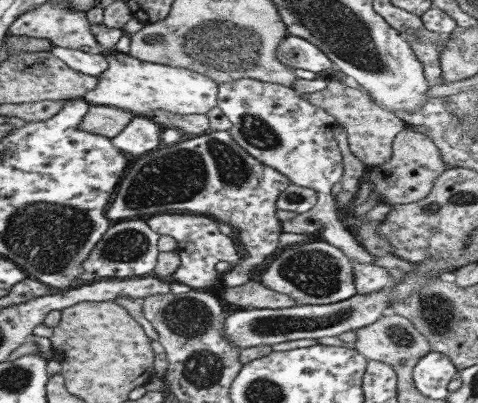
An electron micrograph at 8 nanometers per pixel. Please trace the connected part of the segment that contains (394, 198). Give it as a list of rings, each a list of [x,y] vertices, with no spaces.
[[[403,129],[393,139],[392,158],[380,166],[366,166],[381,201],[390,206],[394,204],[414,204],[424,199],[433,188],[436,178],[448,167],[442,162],[440,150],[433,139],[415,131]]]

